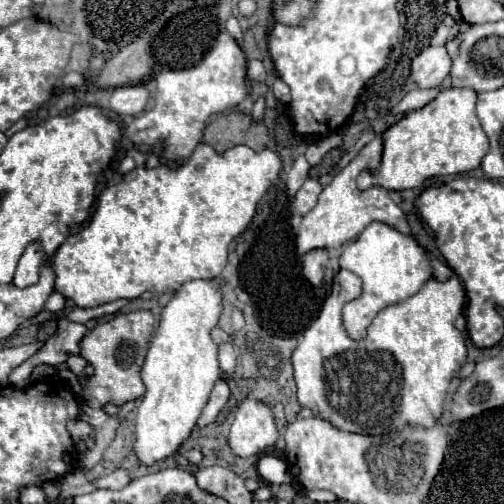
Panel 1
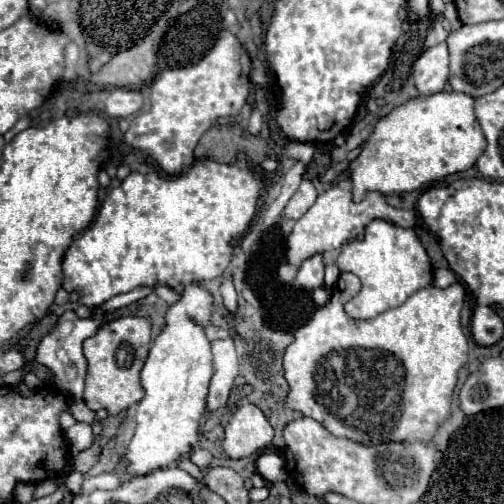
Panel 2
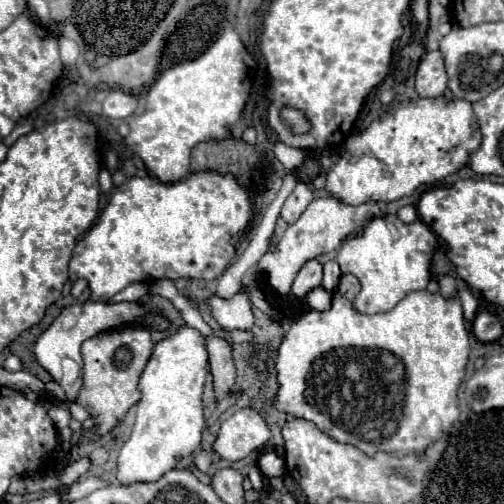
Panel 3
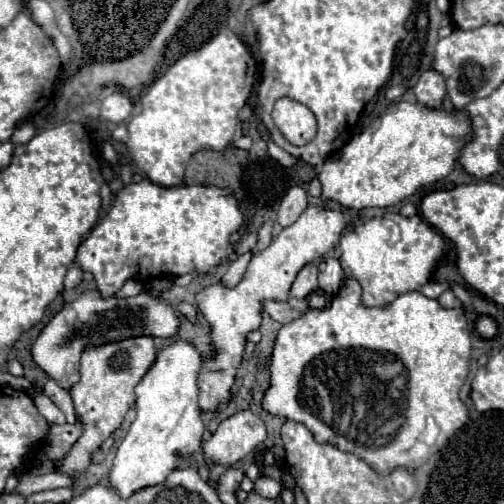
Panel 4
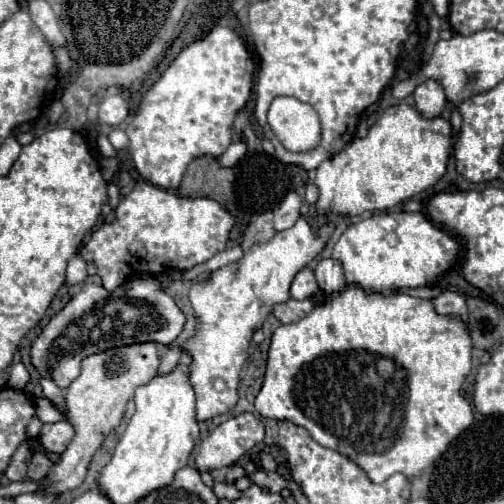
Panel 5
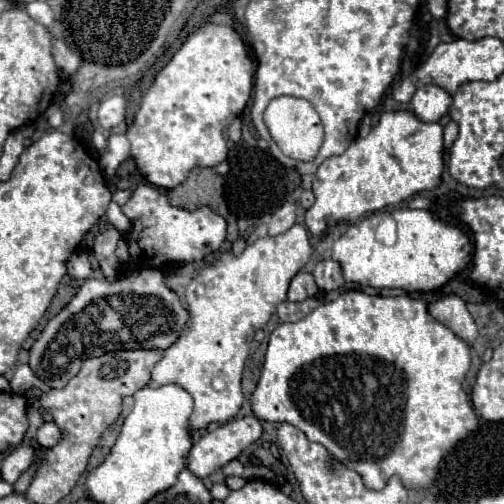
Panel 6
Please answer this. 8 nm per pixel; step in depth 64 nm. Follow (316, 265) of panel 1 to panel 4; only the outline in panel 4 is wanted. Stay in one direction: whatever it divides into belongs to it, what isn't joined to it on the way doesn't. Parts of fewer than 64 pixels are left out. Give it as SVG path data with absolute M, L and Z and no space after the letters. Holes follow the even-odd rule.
M306 264L298 272L298 276L296 276L294 284L292 284L292 292L290 294L294 298L308 298L316 290L318 290L318 268L316 268L316 264Z

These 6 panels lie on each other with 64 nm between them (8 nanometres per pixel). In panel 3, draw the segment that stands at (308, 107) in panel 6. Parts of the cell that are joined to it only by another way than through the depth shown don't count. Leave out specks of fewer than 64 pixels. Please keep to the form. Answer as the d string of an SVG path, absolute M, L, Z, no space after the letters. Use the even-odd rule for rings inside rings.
M284 106L284 108L280 110L280 118L282 118L282 122L284 122L286 126L290 126L292 132L296 132L296 134L306 134L306 132L312 130L310 120L308 120L306 114L304 114L302 110L298 110L298 108Z

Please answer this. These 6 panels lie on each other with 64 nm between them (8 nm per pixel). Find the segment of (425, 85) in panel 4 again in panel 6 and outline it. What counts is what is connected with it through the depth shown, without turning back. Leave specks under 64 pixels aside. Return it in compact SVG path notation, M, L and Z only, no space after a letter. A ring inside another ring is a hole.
M428 84L416 90L410 102L410 110L422 122L438 122L448 112L450 104L452 104L452 96L444 88Z

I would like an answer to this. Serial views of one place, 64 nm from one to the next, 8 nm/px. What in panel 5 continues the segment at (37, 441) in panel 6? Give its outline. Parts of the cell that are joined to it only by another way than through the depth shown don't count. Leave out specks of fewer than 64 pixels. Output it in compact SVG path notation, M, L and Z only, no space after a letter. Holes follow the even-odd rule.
M54 422L54 424L44 424L40 436L42 436L42 446L46 448L47 453L60 454L72 440L74 432L70 424Z

